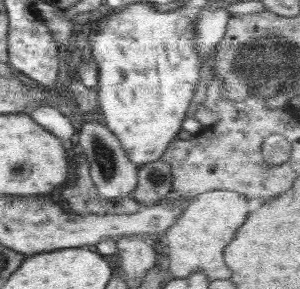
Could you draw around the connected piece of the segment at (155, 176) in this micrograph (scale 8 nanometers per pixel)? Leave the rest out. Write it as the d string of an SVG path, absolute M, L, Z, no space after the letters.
M163 159L138 167L138 184L129 197L146 206L165 199L173 187L171 167Z

